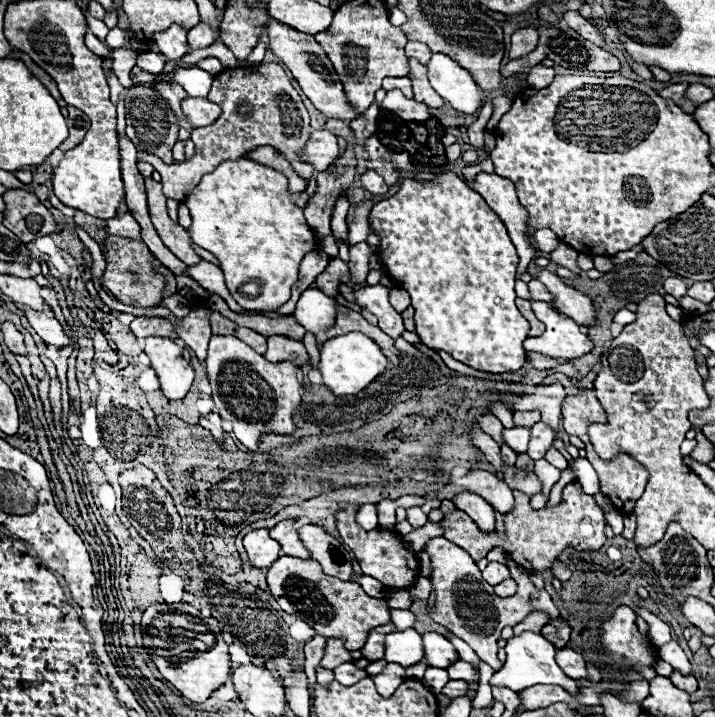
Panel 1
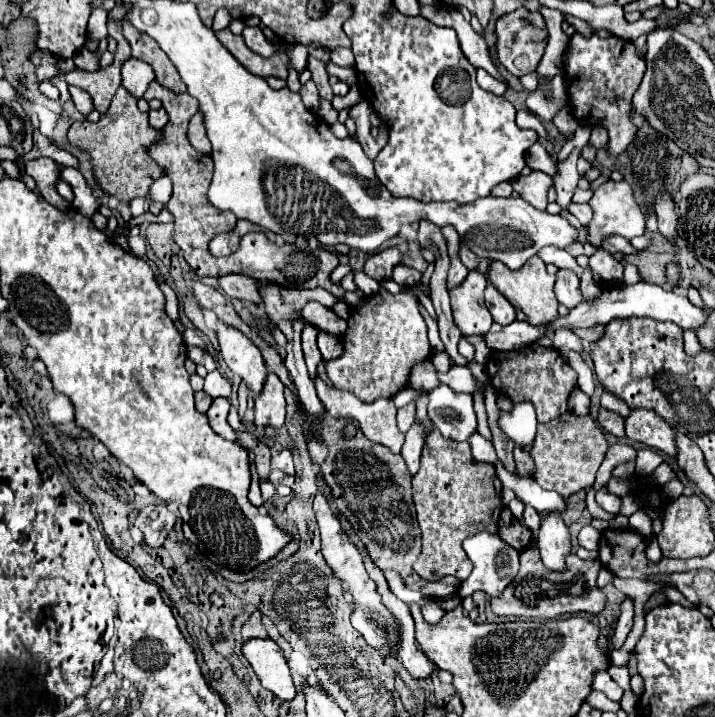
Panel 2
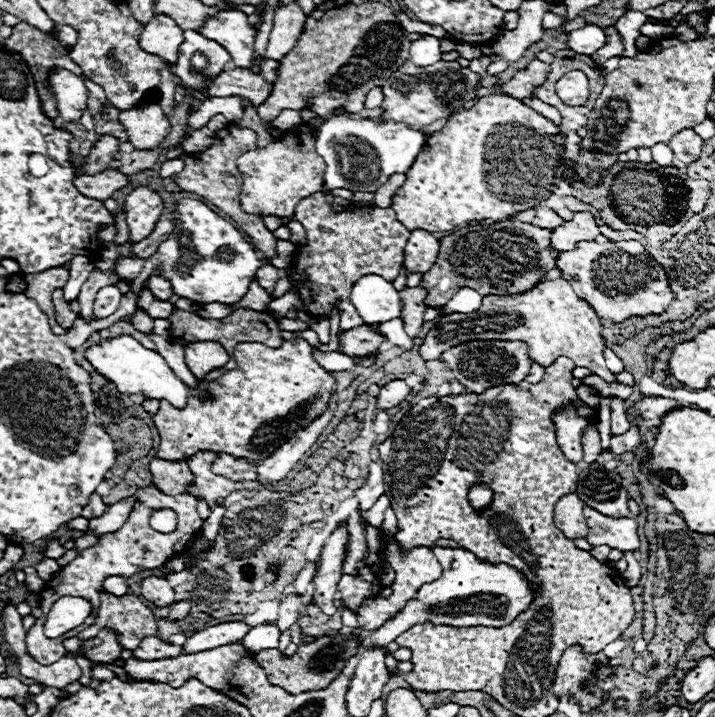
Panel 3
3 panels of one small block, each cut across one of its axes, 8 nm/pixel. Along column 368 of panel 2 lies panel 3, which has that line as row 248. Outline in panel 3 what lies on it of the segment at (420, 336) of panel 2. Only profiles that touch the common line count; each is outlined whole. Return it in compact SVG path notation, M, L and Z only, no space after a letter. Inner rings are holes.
M324 192L302 200L294 212L294 218L306 230L306 244L294 254L294 270L308 274L308 282L296 290L304 310L310 316L330 320L332 306L336 306L340 312L340 332L362 326L364 320L350 302L350 290L358 278L366 274L378 274L392 282L402 266L402 248L410 236L410 230L396 220L396 214L390 208L362 206L334 212L324 200Z

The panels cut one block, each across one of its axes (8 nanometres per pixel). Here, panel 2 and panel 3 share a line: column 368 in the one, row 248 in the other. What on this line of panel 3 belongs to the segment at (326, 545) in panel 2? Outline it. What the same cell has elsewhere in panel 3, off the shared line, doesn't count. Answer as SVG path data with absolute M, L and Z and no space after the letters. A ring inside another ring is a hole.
M636 240L606 244L582 242L576 250L560 254L558 268L562 270L562 278L572 284L574 292L582 296L582 300L590 302L600 318L610 322L624 322L630 316L644 318L648 314L662 314L674 300L664 266Z

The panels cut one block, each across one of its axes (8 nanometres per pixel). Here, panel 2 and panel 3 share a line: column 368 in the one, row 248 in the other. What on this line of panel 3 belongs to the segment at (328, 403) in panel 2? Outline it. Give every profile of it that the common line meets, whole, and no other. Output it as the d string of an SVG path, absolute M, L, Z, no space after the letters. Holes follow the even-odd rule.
M414 230L404 246L406 270L408 272L428 272L434 266L438 250L440 250L440 244L432 234L424 230Z

